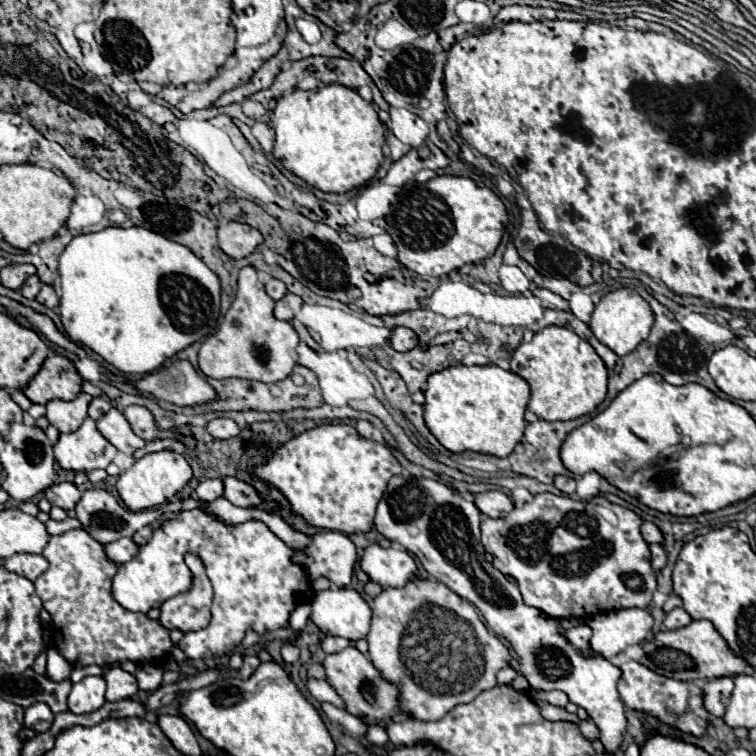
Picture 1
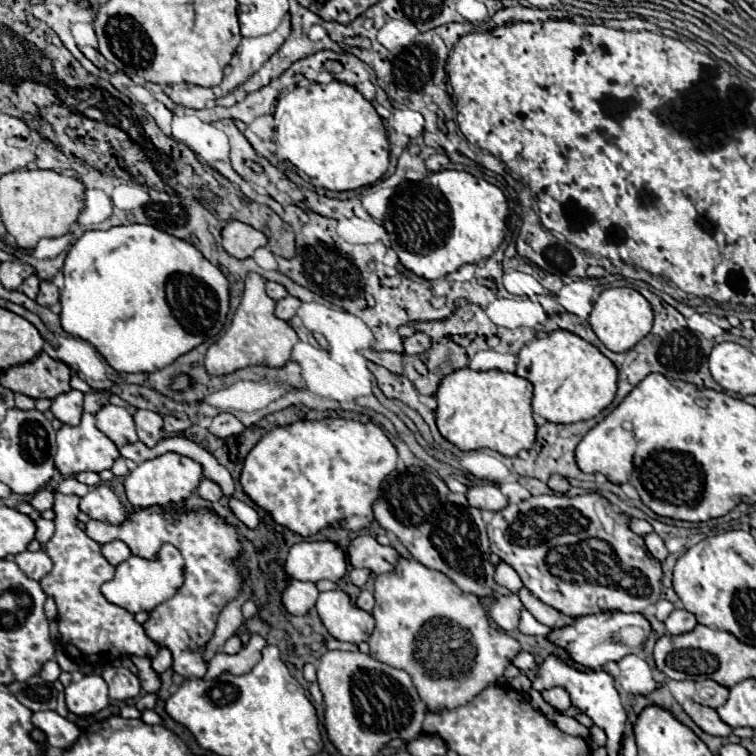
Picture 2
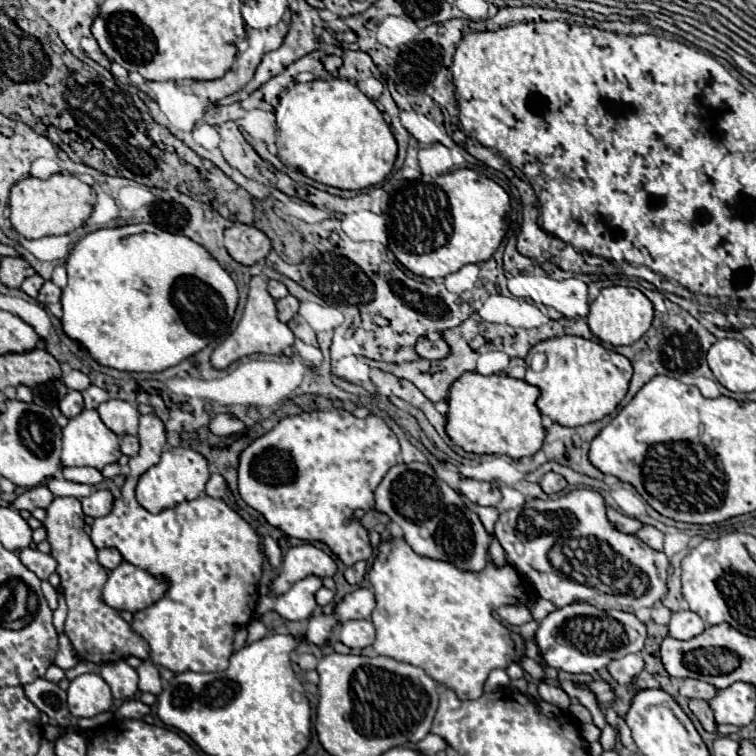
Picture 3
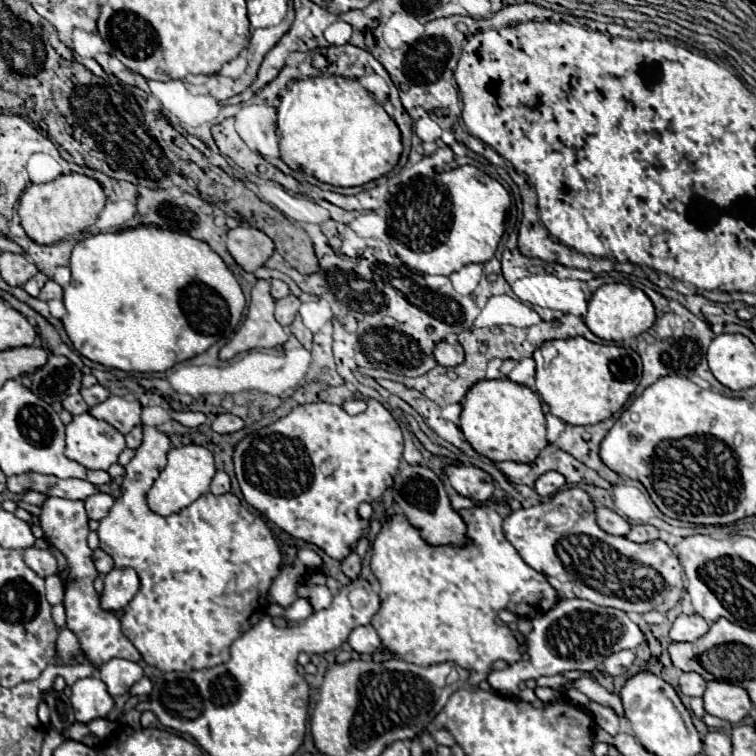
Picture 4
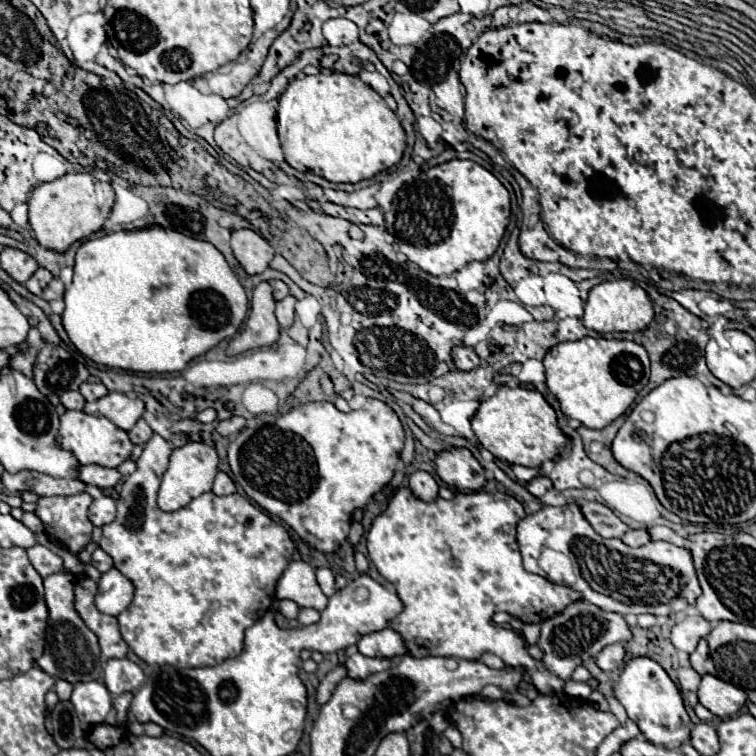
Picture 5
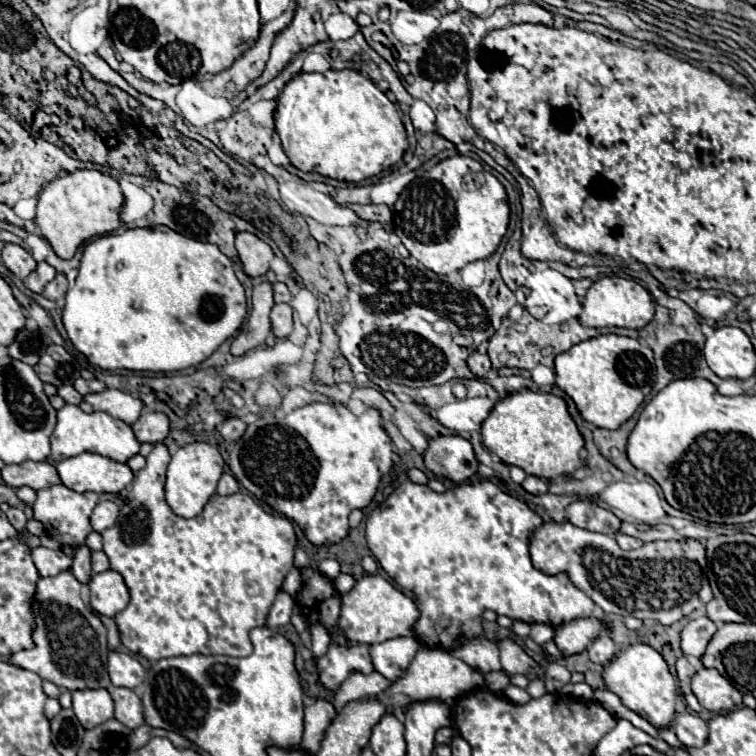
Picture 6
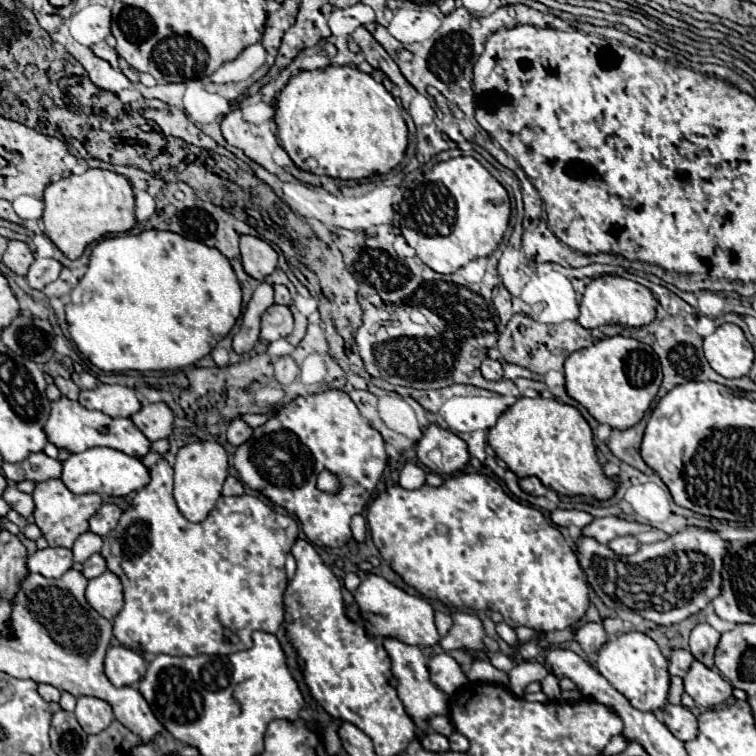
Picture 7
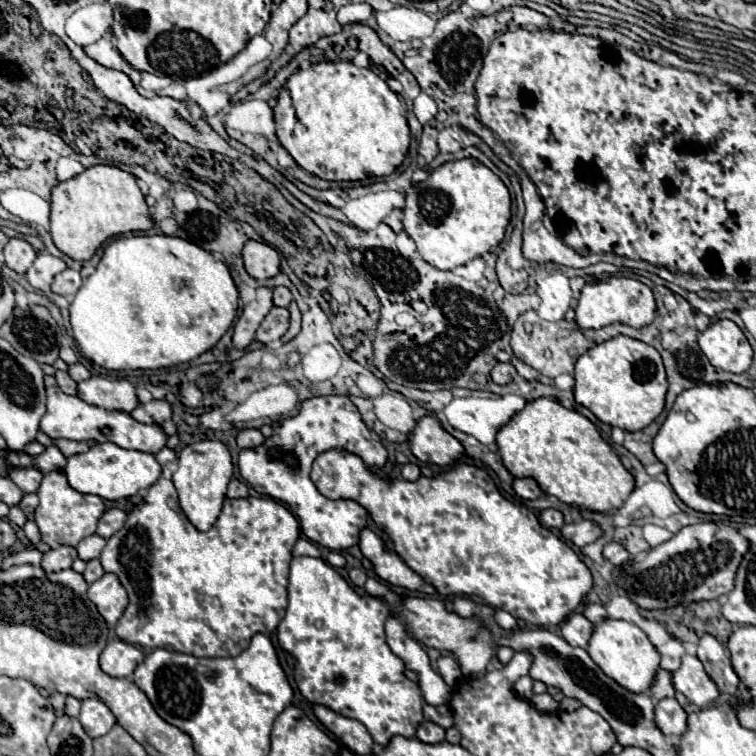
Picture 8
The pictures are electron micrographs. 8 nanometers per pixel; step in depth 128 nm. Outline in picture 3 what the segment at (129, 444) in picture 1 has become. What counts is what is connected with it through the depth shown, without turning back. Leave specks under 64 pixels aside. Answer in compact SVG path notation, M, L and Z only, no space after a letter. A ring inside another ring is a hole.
M108 400L104 404L100 404L98 414L102 418L102 422L118 436L124 434L136 434L138 432L138 418L140 412L136 406L132 406L130 402L124 400Z

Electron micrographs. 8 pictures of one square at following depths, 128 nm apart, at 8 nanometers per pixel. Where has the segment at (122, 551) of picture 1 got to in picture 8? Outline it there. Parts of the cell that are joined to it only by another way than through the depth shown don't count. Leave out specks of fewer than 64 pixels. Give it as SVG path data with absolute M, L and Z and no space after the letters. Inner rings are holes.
M90 560L88 566L86 566L86 572L84 572L82 576L84 576L84 580L86 580L88 584L92 584L92 582L96 582L102 574L104 574L104 568L102 568L100 560Z

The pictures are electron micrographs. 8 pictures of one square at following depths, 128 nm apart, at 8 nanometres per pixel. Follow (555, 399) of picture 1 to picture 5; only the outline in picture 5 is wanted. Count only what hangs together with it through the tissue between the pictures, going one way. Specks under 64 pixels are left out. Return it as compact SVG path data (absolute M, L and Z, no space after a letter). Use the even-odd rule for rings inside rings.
M582 338L576 342L562 342L549 351L544 358L546 384L550 392L558 398L562 412L568 418L580 420L588 428L604 428L618 416L622 416L630 404L636 400L638 392L648 384L650 378L650 358L642 344L632 340L608 340L608 338Z

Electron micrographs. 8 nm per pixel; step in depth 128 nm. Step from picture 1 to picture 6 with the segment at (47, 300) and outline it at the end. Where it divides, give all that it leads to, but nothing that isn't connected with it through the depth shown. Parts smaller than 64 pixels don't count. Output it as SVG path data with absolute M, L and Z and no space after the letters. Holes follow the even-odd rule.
M56 274L56 278L54 278L50 284L46 284L44 296L46 296L48 300L58 300L58 298L62 298L62 296L66 294L66 290L68 290L68 280L66 280L66 276L64 276L64 274Z

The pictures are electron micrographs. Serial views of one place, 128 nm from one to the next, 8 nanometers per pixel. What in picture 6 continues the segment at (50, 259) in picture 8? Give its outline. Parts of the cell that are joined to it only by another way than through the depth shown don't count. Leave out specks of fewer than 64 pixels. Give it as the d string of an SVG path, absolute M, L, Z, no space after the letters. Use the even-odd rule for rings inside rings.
M38 262L36 270L24 280L24 284L26 284L32 292L42 294L44 286L46 286L50 280L54 280L54 276L56 276L56 268L52 268L48 262Z

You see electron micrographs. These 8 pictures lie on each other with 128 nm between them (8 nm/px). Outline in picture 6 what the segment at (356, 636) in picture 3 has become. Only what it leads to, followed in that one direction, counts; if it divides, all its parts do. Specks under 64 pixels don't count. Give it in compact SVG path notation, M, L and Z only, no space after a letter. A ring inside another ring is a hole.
M392 638L370 646L376 672L380 672L390 682L400 680L400 676L404 676L404 668L408 668L416 652L418 642L414 638Z

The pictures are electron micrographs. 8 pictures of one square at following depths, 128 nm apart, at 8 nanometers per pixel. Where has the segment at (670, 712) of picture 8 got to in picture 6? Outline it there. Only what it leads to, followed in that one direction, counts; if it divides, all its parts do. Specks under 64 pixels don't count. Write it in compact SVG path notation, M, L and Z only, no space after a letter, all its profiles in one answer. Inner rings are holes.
M678 712L674 716L672 730L676 732L678 740L684 746L702 746L708 738L706 722L698 714L692 714L692 712Z

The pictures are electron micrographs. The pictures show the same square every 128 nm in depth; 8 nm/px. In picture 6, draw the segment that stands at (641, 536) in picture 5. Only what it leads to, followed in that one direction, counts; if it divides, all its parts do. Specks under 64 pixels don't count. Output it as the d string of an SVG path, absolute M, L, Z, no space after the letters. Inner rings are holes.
M616 534L614 540L618 542L620 548L624 550L634 550L634 548L640 548L644 542L640 538L632 538L632 536L626 536L626 534Z

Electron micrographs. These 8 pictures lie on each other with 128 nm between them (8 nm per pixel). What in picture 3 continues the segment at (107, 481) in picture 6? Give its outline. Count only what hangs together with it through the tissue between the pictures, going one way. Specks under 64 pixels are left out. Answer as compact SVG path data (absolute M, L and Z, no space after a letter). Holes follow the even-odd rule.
M64 468L64 478L80 484L100 484L104 480L102 472L96 468Z

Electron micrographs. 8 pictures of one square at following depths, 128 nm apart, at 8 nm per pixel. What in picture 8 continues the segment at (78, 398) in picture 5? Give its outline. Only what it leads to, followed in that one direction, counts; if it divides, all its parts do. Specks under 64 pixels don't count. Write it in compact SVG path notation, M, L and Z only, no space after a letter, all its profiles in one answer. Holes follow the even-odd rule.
M56 372L56 382L58 382L58 386L60 386L60 390L62 392L66 392L66 394L76 394L76 382L68 376L68 372Z

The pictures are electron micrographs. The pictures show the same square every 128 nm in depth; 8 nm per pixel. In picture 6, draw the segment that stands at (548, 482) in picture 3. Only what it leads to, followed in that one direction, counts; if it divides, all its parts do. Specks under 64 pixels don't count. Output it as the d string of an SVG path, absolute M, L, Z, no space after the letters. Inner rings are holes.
M526 476L526 480L522 482L522 488L530 494L546 494L548 492L548 482L538 478L538 476Z

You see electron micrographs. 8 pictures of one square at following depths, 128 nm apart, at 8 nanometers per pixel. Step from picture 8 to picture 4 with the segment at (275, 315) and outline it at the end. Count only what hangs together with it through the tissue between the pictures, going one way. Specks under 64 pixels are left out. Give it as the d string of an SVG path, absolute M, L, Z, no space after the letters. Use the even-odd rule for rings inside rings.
M292 294L276 300L276 320L278 320L278 324L290 326L294 322L294 316L296 316L298 308L300 308L300 300Z

